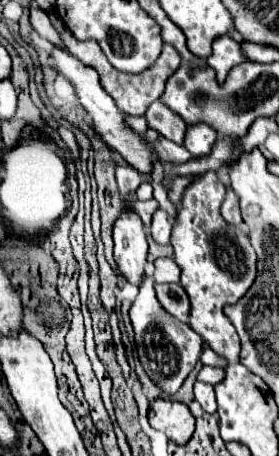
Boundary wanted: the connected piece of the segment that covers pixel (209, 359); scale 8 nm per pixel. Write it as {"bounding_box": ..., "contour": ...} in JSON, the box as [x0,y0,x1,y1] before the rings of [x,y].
{"bounding_box":[200,347,227,368],"contour":[[[205,347],[202,351],[200,361],[203,365],[224,368],[226,366],[227,361],[217,355],[212,349],[209,347]]]}

